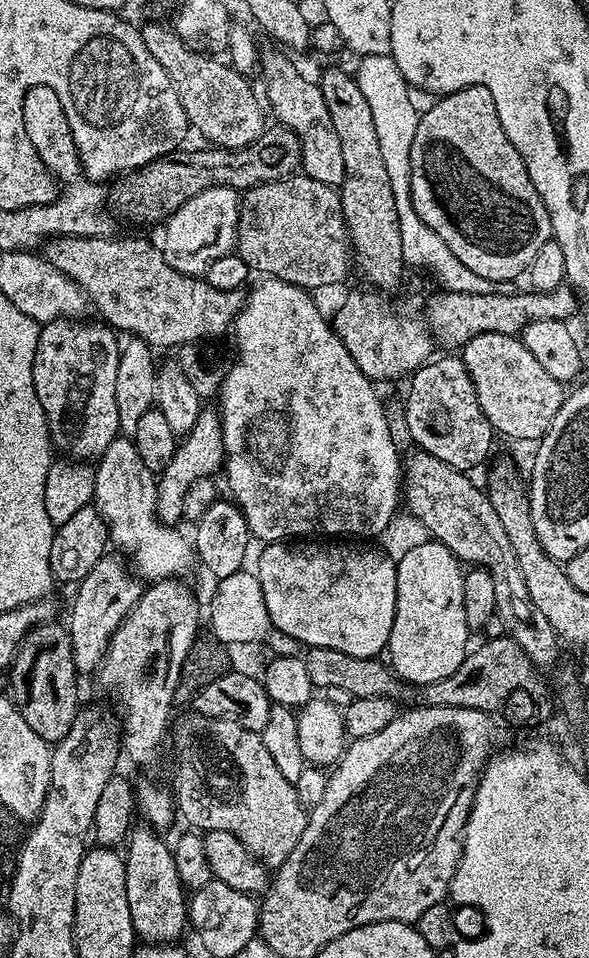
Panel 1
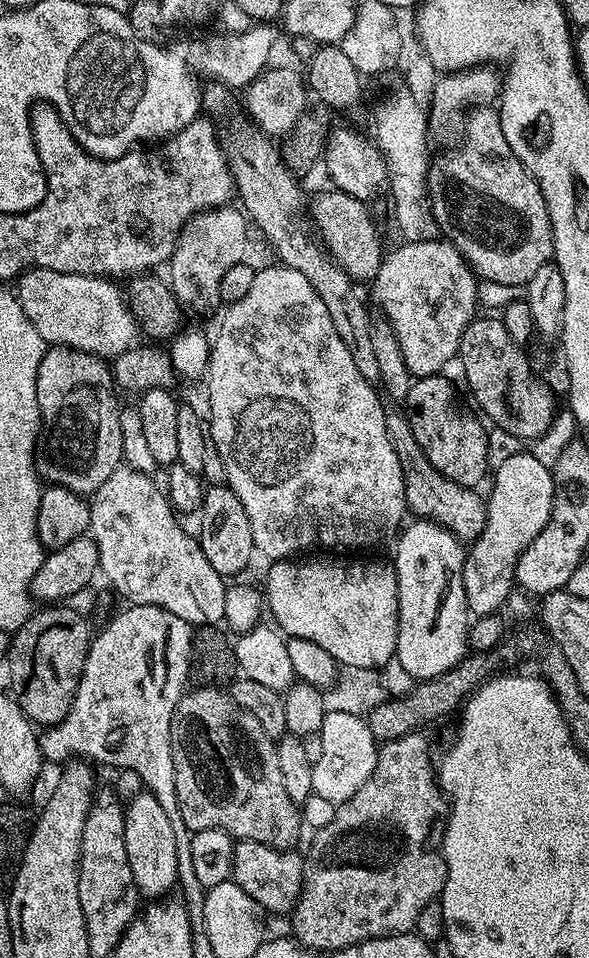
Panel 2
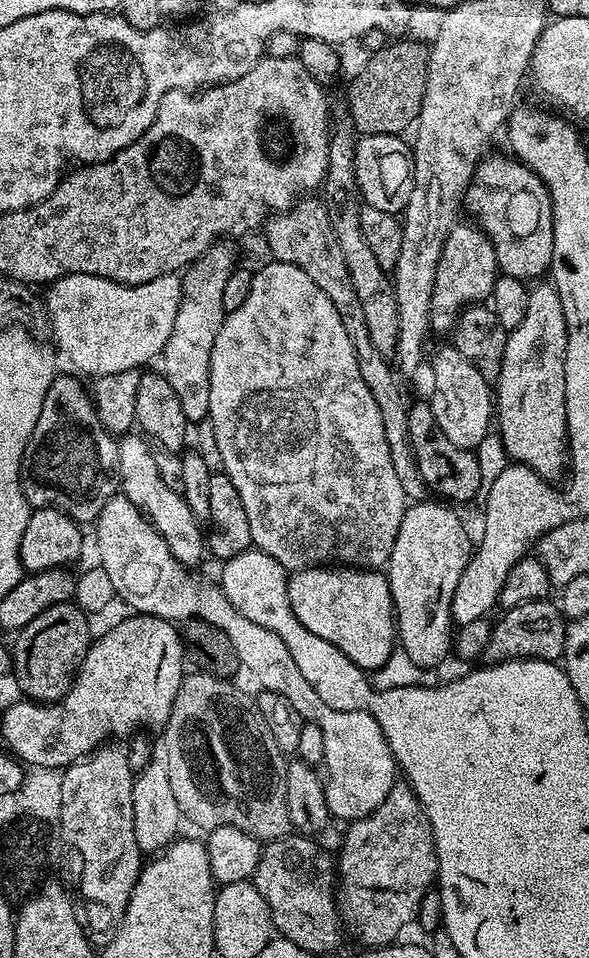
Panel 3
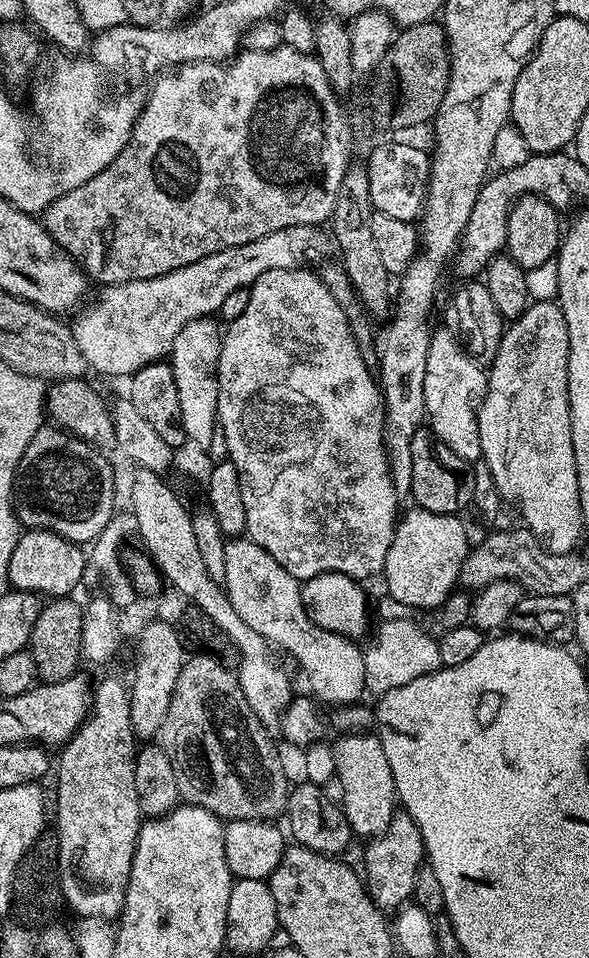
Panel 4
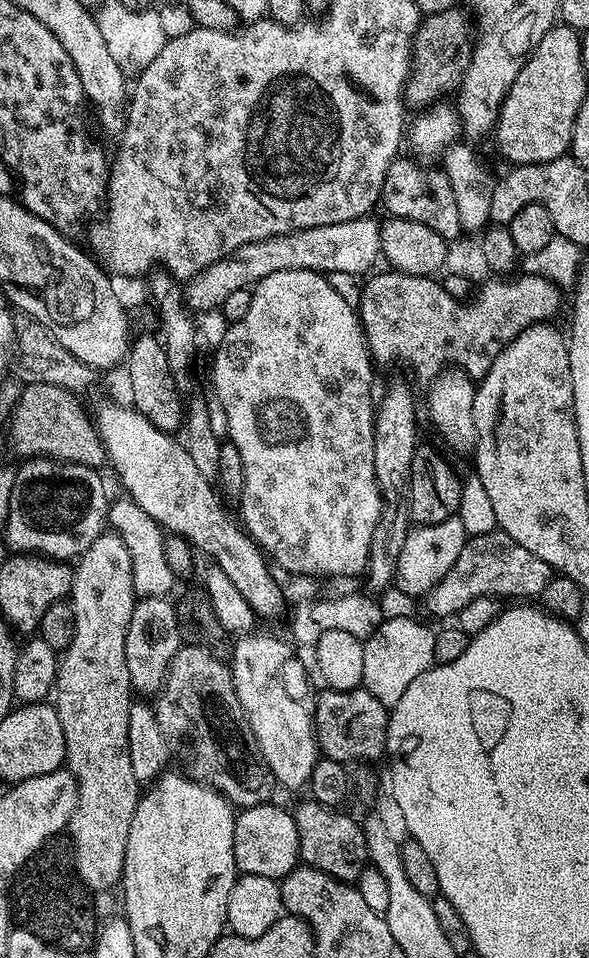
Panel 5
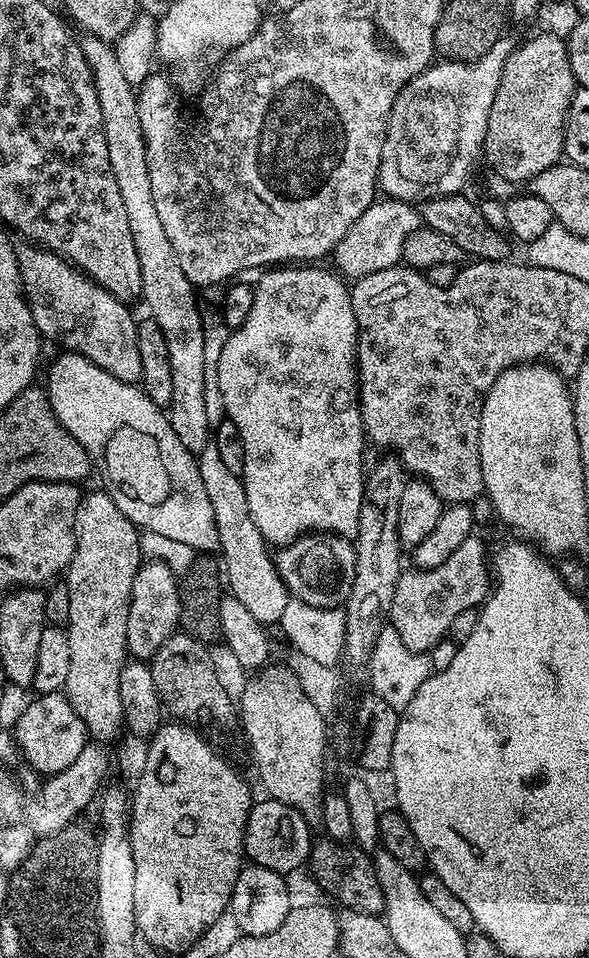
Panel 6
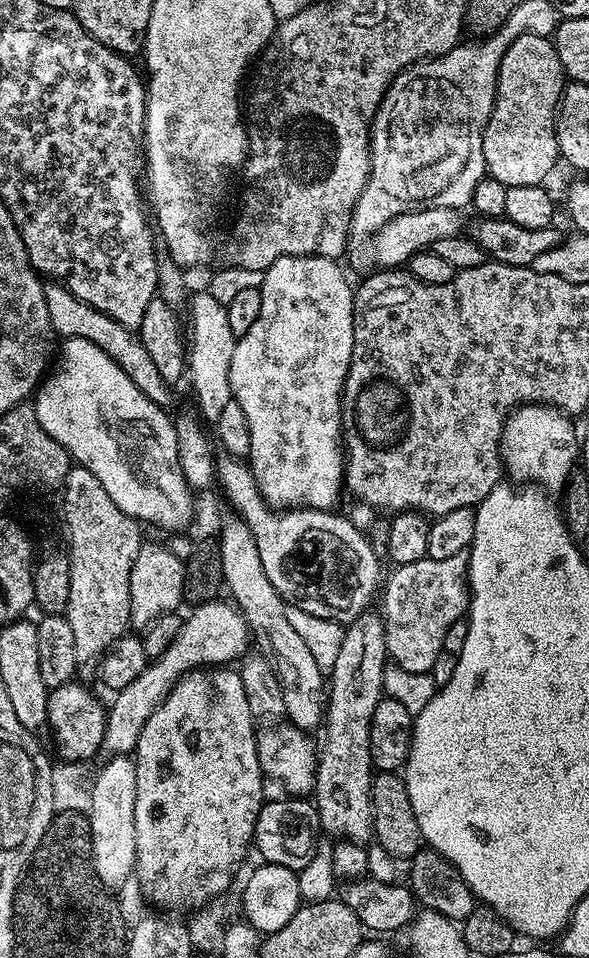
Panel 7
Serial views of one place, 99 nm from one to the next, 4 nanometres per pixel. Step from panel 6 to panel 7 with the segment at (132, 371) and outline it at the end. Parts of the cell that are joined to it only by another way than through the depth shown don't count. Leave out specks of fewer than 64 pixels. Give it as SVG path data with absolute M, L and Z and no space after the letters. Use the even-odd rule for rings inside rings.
M45 283L44 297L50 314L52 331L57 337L84 338L86 342L92 342L94 346L98 346L98 350L110 354L115 364L122 366L126 378L130 378L130 382L134 382L134 386L138 386L138 390L142 390L142 394L146 394L150 402L154 402L162 409L169 407L168 403L172 400L173 389L154 366L150 354L146 354L146 346L142 346L139 335L133 329L114 322L112 318L94 310L89 304L76 300L68 288L62 284Z

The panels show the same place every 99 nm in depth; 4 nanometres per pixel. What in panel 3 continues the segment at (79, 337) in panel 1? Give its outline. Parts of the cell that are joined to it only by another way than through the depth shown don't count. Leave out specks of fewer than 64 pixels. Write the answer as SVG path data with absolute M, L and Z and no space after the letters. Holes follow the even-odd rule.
M57 375L50 390L46 390L46 402L42 402L42 414L38 414L34 434L30 434L24 451L24 467L20 470L20 485L24 491L24 497L28 499L32 508L57 508L65 512L77 524L87 526L100 517L102 506L106 506L108 499L117 495L119 446L117 437L107 432L102 426L89 389L86 384L83 384L85 381L75 375L72 376Z

